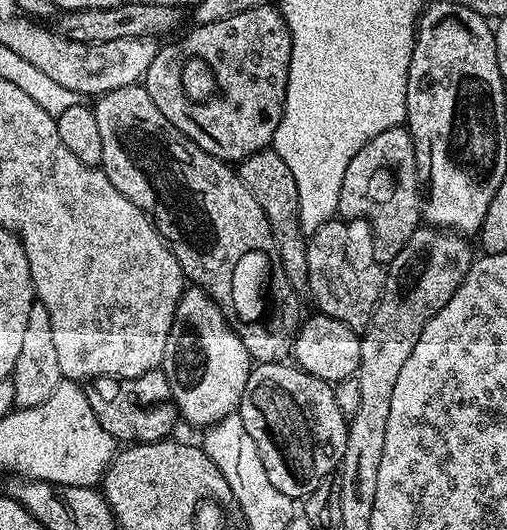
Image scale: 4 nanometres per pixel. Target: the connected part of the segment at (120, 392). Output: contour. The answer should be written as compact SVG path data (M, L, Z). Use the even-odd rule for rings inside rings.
M163 368L151 369L146 375L138 375L129 381L112 379L105 384L103 380L93 380L87 394L94 415L98 415L98 423L102 423L104 430L117 442L162 441L173 436L172 428L178 422L178 414Z

